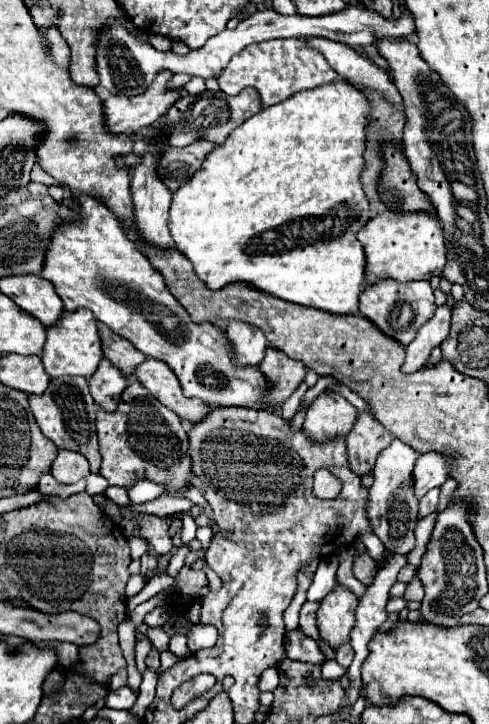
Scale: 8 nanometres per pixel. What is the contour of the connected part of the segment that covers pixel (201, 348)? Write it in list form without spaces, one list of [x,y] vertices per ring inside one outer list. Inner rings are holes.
[[[80,196],[78,202],[74,202],[74,208],[78,210],[80,222],[62,224],[54,232],[52,244],[46,252],[44,270],[40,274],[42,278],[54,282],[56,294],[62,298],[64,310],[70,310],[70,312],[76,308],[90,310],[96,316],[96,320],[110,326],[112,332],[116,332],[118,336],[124,336],[126,340],[130,340],[140,352],[144,352],[150,358],[166,362],[178,376],[186,396],[200,398],[210,406],[262,406],[262,400],[266,392],[270,390],[270,386],[260,366],[242,368],[234,364],[234,348],[230,346],[226,332],[210,322],[200,322],[200,324],[192,322],[188,312],[168,292],[162,274],[158,274],[152,268],[146,254],[142,254],[136,248],[136,244],[122,230],[116,216],[104,204],[94,200],[92,196]],[[166,310],[176,320],[176,324],[168,328],[166,328]]]

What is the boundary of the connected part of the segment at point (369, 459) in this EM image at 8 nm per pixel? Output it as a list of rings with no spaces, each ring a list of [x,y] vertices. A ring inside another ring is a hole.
[[[370,412],[358,414],[354,428],[346,434],[350,468],[360,476],[368,474],[374,468],[378,452],[386,448],[392,438],[394,436]]]

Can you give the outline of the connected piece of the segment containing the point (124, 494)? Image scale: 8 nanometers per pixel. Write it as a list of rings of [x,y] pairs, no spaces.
[[[110,486],[106,490],[106,496],[110,500],[114,500],[118,506],[128,506],[130,504],[130,498],[128,498],[128,490],[122,488],[122,486]]]

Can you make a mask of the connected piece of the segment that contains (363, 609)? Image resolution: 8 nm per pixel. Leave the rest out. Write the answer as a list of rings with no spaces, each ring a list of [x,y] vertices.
[[[394,556],[392,562],[386,564],[386,568],[382,568],[382,570],[378,572],[378,576],[376,576],[374,582],[368,586],[364,598],[362,598],[360,604],[358,604],[354,632],[350,634],[350,636],[352,636],[352,642],[350,642],[350,644],[352,644],[354,652],[356,652],[354,662],[352,662],[350,668],[348,668],[348,678],[352,680],[352,686],[350,686],[350,690],[346,692],[346,700],[342,702],[342,706],[348,704],[348,702],[356,702],[356,694],[358,694],[358,688],[360,688],[360,684],[362,684],[362,680],[360,680],[360,668],[362,668],[364,658],[368,656],[368,642],[370,642],[370,638],[374,636],[374,632],[376,632],[376,630],[386,622],[386,618],[388,618],[388,614],[386,614],[386,602],[390,600],[390,594],[388,594],[388,592],[390,592],[392,584],[396,582],[396,574],[398,574],[398,570],[400,570],[404,564],[406,564],[406,556]]]

